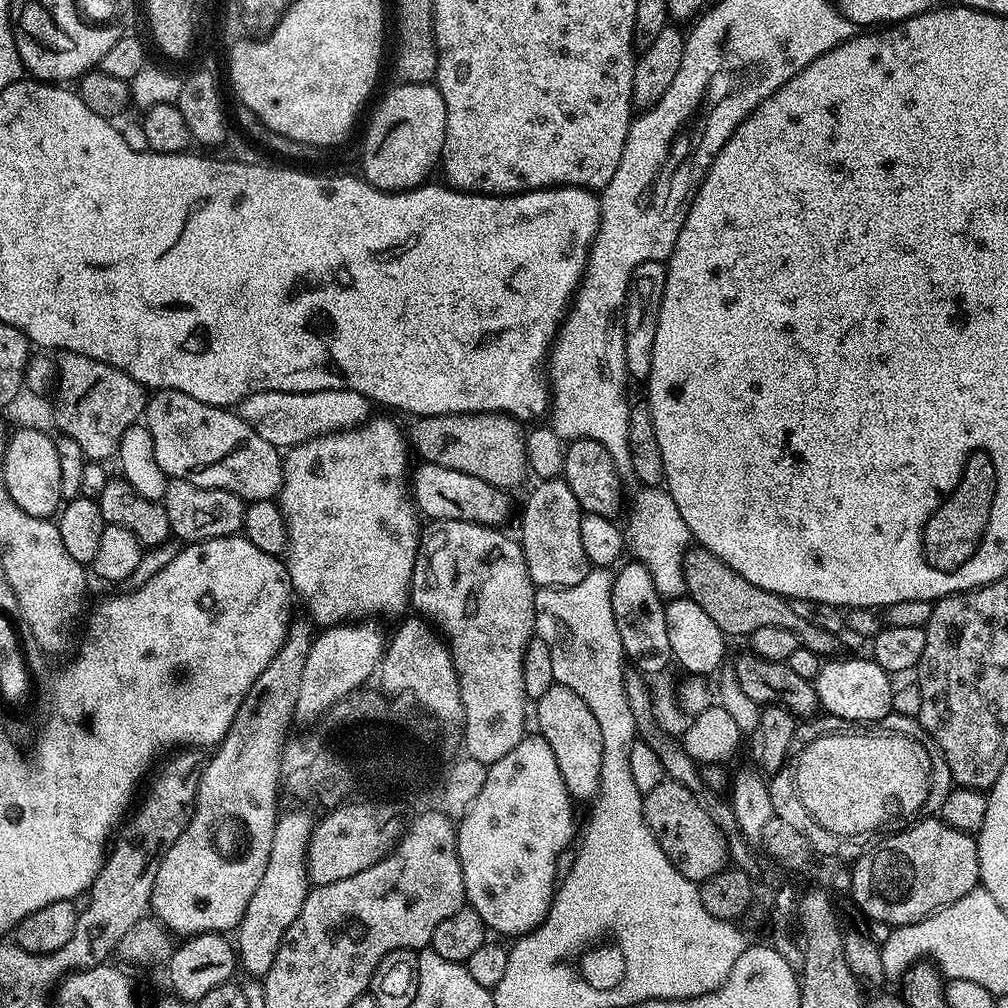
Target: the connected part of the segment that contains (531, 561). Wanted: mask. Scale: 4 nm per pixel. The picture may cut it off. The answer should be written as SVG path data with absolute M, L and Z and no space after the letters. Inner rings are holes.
M563 478L540 480L528 496L524 504L524 513L520 516L520 536L518 543L524 551L524 561L528 567L528 573L536 588L565 588L582 582L582 578L591 571L592 565L586 558L586 550L582 550L582 530L580 529L580 518L582 509L578 498L574 498L574 490Z

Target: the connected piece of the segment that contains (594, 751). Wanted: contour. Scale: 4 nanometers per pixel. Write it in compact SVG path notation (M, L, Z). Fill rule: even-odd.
M554 683L535 703L534 720L535 716L537 731L554 750L555 761L558 762L569 795L576 800L595 797L601 776L602 730L594 714L590 714L590 706L586 706L586 702L574 690Z

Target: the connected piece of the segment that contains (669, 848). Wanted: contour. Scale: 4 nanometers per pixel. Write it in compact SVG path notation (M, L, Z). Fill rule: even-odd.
M665 778L644 793L644 817L666 858L687 880L703 882L724 871L729 863L728 846L723 832L699 804L698 795L677 781Z

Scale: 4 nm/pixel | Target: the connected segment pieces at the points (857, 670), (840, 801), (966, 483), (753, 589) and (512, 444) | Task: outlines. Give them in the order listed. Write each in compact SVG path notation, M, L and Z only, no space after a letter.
M832 658L821 663L820 673L814 681L819 707L829 716L837 716L853 725L872 724L875 720L887 721L893 715L893 677L882 670L875 660L840 660Z
M847 732L826 735L816 739L797 755L796 769L792 775L798 786L799 798L804 808L826 830L839 836L860 838L862 834L874 832L923 809L929 790L929 769L923 753L919 752L911 737L897 732L889 733L864 735Z
M984 451L973 452L964 463L962 478L958 486L944 499L930 514L930 518L924 527L924 557L931 568L937 568L943 572L953 572L956 568L963 568L975 557L980 548L980 541L984 539L984 531L990 522L990 510L994 506L994 494L996 493L996 471L994 462Z
M692 546L688 549L688 555L684 558L684 591L688 598L702 608L703 613L718 626L725 637L748 638L754 630L762 630L762 626L782 626L782 630L790 630L790 634L800 639L803 647L814 650L821 658L837 655L837 633L810 626L806 618L794 614L791 603L785 597L770 590L762 590L762 586L754 586L754 582L746 582L742 574L730 570L726 562L722 562L705 548Z
M464 412L421 417L415 424L410 442L425 463L461 470L505 490L513 490L529 477L528 432L516 417L503 412Z

